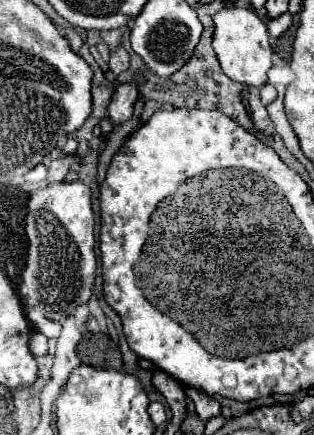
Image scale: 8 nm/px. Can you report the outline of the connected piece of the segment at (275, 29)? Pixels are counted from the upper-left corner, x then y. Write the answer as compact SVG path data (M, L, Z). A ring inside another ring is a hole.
M261 13L261 19L267 23L267 29L269 29L269 33L273 35L273 37L279 37L281 33L285 33L289 27L291 27L291 13L283 13L281 17L277 17L277 19L265 19L265 15Z

